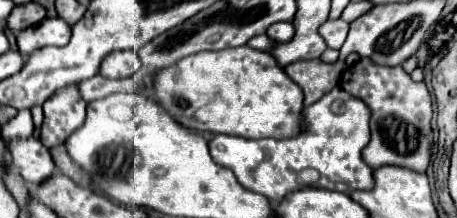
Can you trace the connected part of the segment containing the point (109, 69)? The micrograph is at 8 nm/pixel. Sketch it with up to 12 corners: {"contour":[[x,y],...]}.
{"contour":[[112,52],[104,58],[104,78],[128,78],[142,66],[136,52]]}

